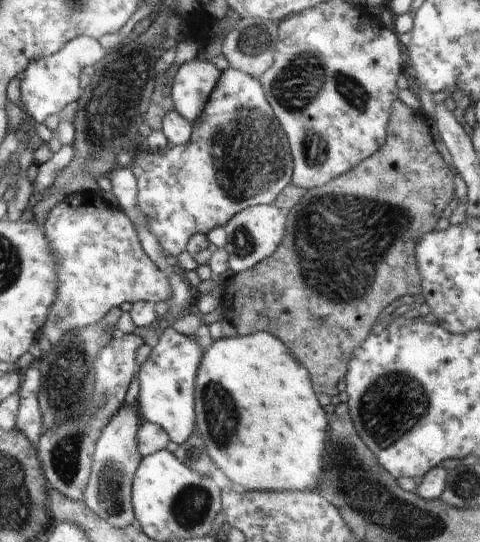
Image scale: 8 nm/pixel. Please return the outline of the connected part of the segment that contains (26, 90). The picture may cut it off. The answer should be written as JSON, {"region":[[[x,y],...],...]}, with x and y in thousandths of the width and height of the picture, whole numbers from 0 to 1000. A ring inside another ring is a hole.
{"region":[[[167,66],[96,109],[79,109],[75,116],[67,116],[67,124],[63,120],[56,124],[46,140],[42,194],[63,214],[75,216],[83,223],[92,223],[102,212],[123,210],[133,194],[142,194],[146,186],[158,186],[169,177],[163,138],[167,138],[171,124],[213,113],[223,96],[208,85],[204,74]]]}

